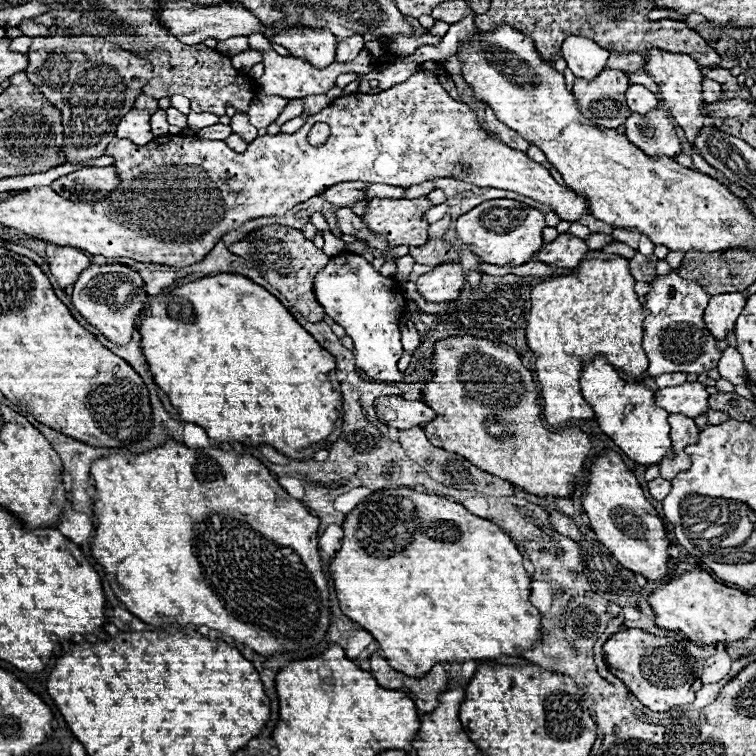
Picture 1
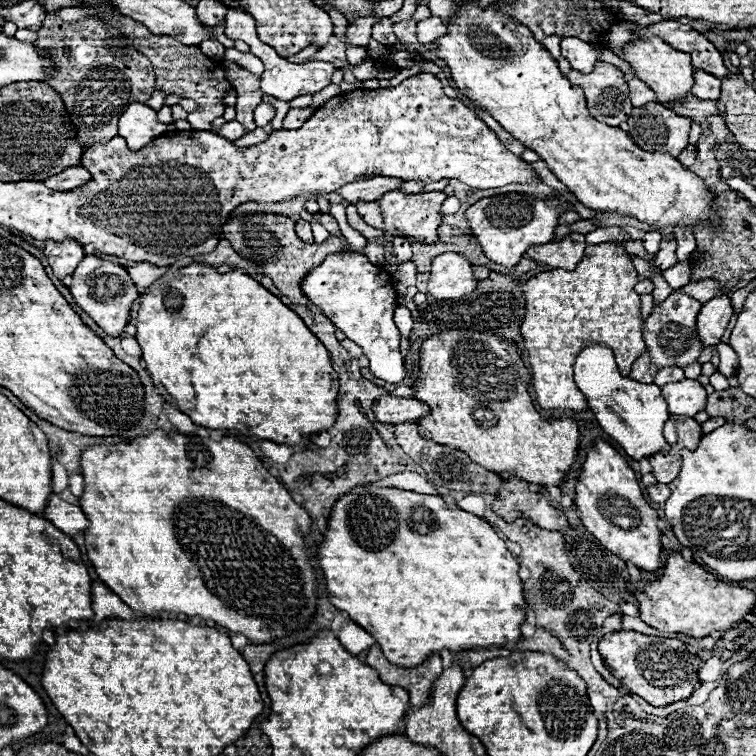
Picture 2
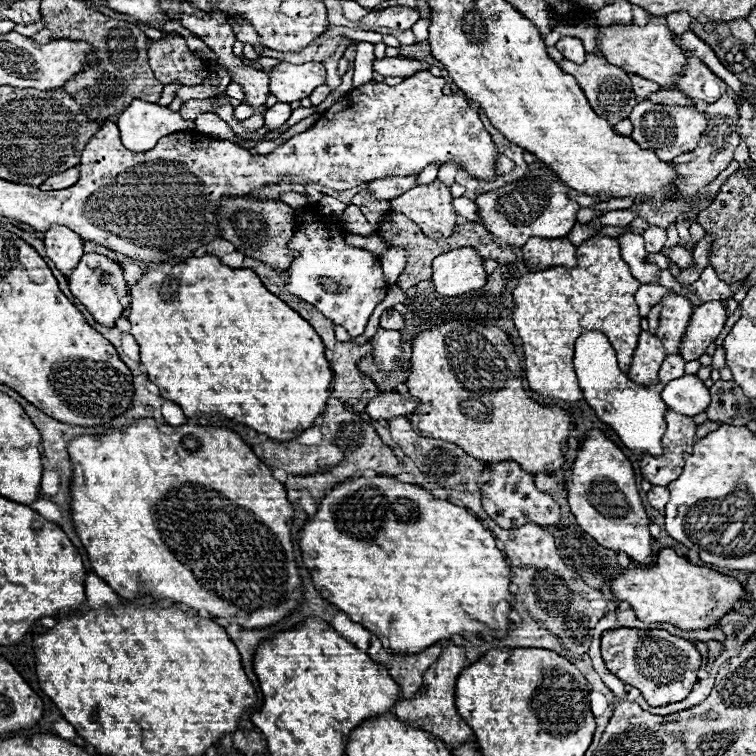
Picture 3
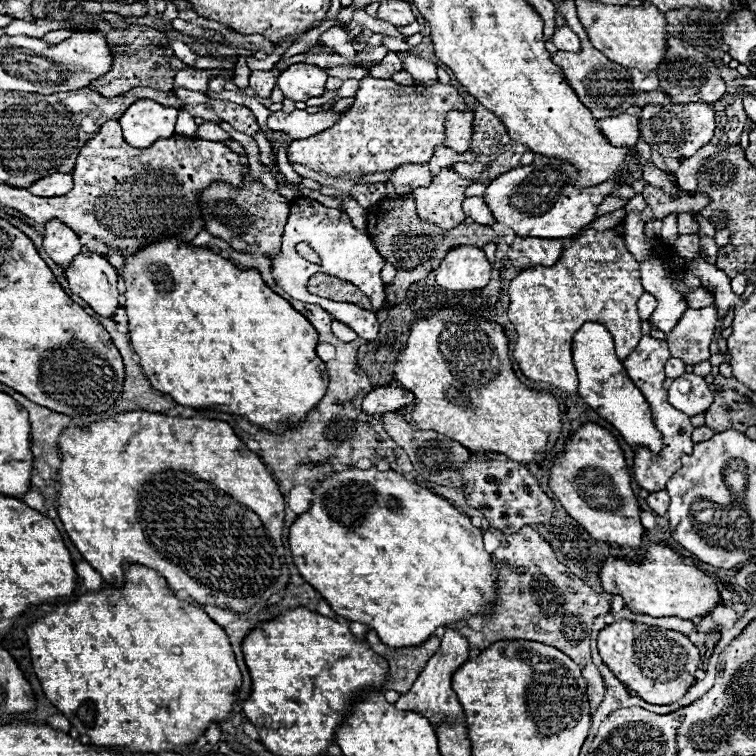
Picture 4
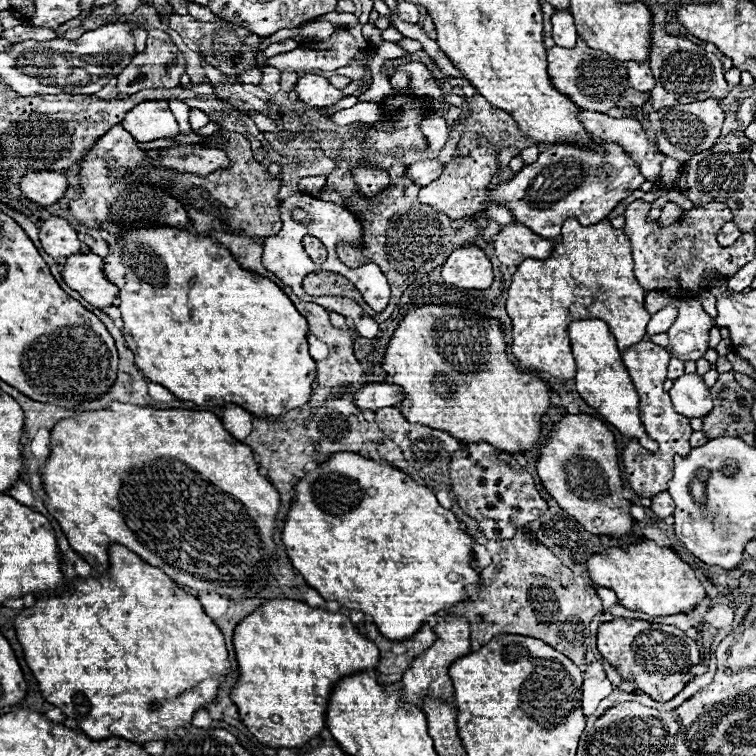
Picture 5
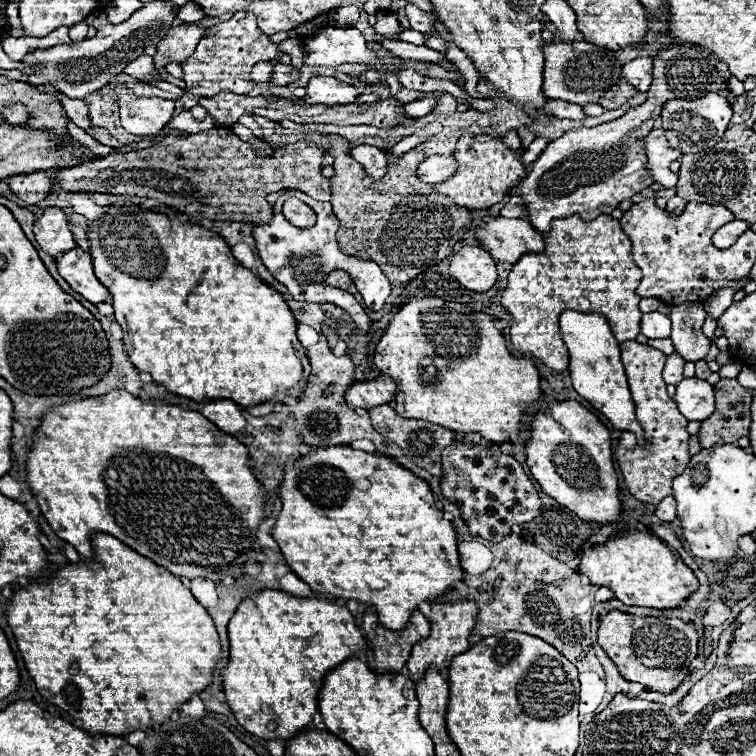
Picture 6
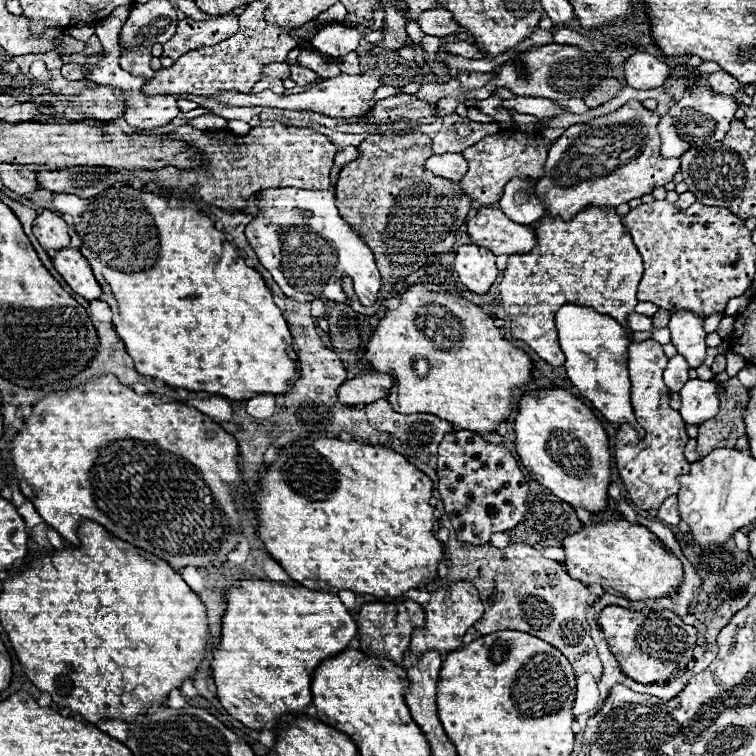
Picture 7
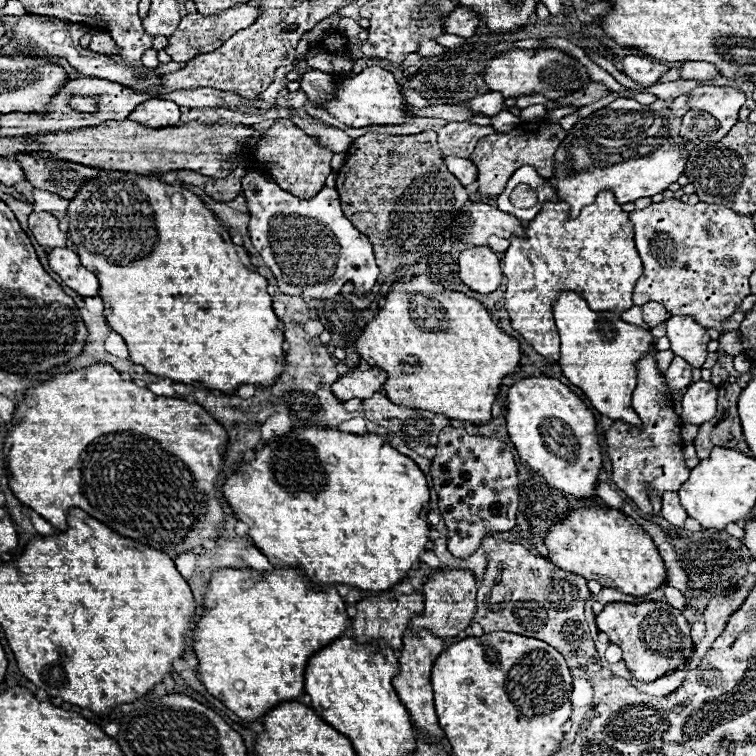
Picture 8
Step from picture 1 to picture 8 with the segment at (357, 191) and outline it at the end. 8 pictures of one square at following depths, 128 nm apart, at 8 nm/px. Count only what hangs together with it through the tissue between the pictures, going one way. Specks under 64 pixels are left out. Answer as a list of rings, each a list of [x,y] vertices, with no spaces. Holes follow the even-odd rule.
[[[446,158],[444,162],[448,170],[462,182],[462,186],[468,186],[476,180],[476,166],[470,158]]]

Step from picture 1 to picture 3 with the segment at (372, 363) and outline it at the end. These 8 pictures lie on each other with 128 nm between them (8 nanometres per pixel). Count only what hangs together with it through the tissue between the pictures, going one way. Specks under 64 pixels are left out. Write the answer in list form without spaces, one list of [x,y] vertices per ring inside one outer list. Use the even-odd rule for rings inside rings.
[[[316,204],[302,208],[302,212],[296,216],[294,236],[290,238],[288,248],[298,250],[300,256],[294,258],[284,272],[286,292],[316,306],[326,318],[330,318],[338,326],[344,326],[352,336],[362,336],[370,314],[386,298],[388,290],[388,282],[384,280],[378,256],[368,250],[350,246],[346,242],[342,222],[334,216],[322,214],[320,206]],[[318,278],[330,278],[334,282],[340,282],[346,288],[346,294],[326,294]],[[378,328],[377,333],[369,340],[374,353],[374,362],[384,372],[398,368],[402,355],[401,336],[399,331]]]

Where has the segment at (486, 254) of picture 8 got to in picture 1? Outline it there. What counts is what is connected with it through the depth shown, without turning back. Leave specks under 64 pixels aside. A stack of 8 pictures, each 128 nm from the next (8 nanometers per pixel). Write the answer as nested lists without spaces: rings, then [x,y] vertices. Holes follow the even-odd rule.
[[[446,262],[434,266],[432,272],[426,272],[416,282],[418,292],[428,302],[448,302],[456,300],[464,290],[464,274],[458,262]]]

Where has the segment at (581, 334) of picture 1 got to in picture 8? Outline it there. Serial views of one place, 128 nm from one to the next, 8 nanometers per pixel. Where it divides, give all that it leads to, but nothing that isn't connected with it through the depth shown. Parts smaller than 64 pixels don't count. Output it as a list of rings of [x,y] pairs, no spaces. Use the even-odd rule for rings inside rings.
[[[604,190],[596,196],[594,204],[586,206],[580,212],[578,218],[570,218],[570,206],[566,202],[544,202],[538,216],[526,222],[524,238],[512,238],[512,244],[504,254],[502,272],[506,276],[504,308],[510,314],[512,328],[520,332],[538,354],[558,360],[558,330],[552,318],[552,304],[558,298],[558,292],[580,292],[580,296],[590,302],[592,310],[612,310],[620,314],[622,308],[632,306],[632,290],[642,274],[642,262],[634,248],[634,234],[632,222],[628,220],[628,212],[620,208],[610,190]]]

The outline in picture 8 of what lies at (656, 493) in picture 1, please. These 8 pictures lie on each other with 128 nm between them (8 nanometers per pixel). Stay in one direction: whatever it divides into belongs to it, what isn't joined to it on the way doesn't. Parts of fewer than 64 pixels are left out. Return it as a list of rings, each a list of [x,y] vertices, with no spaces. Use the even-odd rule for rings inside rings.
[[[666,492],[662,496],[662,516],[672,524],[672,526],[678,526],[678,528],[684,528],[684,520],[688,518],[686,510],[680,506],[680,500],[678,500],[678,494],[676,492]]]

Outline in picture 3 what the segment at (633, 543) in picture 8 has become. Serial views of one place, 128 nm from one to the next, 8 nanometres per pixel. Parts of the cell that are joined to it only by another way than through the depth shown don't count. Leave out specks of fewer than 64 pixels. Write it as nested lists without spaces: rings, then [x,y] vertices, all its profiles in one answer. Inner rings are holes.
[[[662,548],[656,556],[656,564],[650,568],[624,568],[614,580],[612,580],[612,594],[618,600],[624,600],[632,606],[636,612],[636,618],[642,622],[672,622],[674,626],[682,630],[700,630],[716,624],[726,612],[734,608],[734,602],[742,600],[746,596],[742,584],[730,576],[718,574],[710,568],[694,566],[686,558],[678,556],[670,548]]]

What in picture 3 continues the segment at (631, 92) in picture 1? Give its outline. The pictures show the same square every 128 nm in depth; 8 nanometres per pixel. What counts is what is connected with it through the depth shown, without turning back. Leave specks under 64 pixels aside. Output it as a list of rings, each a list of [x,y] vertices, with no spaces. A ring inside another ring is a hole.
[[[630,74],[630,78],[632,78],[634,92],[636,92],[636,96],[638,96],[640,100],[646,100],[646,98],[648,98],[648,94],[652,94],[652,92],[660,90],[660,86],[658,86],[656,82],[650,82],[650,80],[640,78],[640,76],[636,76],[636,74]]]

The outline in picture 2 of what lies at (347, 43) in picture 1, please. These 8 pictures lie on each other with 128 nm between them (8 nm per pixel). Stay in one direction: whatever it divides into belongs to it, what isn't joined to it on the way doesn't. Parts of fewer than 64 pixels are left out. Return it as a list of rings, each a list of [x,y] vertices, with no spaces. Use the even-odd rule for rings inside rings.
[[[378,16],[356,18],[356,20],[352,22],[352,26],[348,26],[348,34],[346,34],[348,40],[350,40],[352,44],[358,44],[358,46],[368,44],[368,40],[370,40],[370,36],[372,36],[372,26],[378,24],[378,22],[380,22]]]

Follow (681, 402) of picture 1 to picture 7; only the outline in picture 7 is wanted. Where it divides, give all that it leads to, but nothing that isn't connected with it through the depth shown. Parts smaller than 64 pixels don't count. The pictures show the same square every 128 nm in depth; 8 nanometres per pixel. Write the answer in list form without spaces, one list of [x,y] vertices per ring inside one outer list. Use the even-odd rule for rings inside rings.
[[[688,380],[680,390],[680,414],[686,424],[700,424],[718,414],[716,384],[712,380]]]

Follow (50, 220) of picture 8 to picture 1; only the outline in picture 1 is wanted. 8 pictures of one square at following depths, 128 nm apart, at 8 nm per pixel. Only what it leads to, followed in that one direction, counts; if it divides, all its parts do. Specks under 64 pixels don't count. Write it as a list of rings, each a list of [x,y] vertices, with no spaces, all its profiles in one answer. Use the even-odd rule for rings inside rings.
[[[54,246],[54,252],[46,260],[48,260],[50,272],[56,276],[60,288],[74,284],[80,270],[90,266],[90,258],[72,246]]]

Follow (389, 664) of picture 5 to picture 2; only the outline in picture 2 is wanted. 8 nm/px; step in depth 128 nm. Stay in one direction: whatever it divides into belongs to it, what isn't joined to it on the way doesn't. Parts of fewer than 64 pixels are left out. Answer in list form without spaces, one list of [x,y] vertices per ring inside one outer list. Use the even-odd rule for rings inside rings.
[[[374,644],[366,658],[368,666],[380,672],[380,678],[390,686],[400,686],[410,694],[412,706],[424,706],[430,698],[432,682],[442,674],[442,658],[440,654],[432,654],[428,660],[414,668],[402,668],[388,662],[378,644]]]

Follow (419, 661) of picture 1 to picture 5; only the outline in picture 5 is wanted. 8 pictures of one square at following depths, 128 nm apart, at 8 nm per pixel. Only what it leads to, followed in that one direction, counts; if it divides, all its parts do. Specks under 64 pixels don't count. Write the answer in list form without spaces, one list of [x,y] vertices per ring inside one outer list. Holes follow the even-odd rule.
[[[336,452],[296,482],[292,508],[282,530],[282,542],[292,566],[308,586],[320,592],[328,602],[372,614],[378,630],[390,640],[410,638],[428,616],[468,600],[464,586],[478,584],[478,572],[470,566],[474,540],[462,532],[456,516],[442,508],[436,496],[408,474],[360,454]]]

